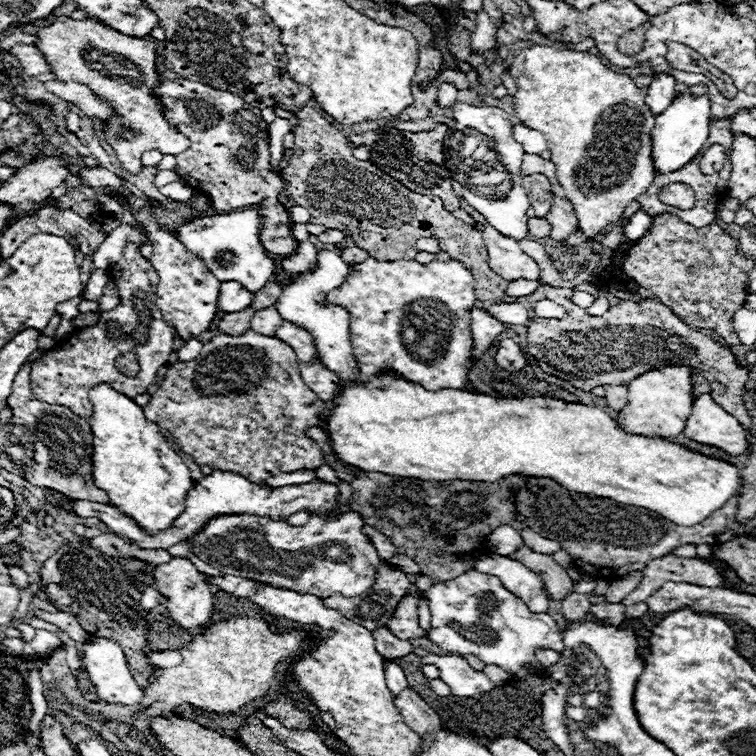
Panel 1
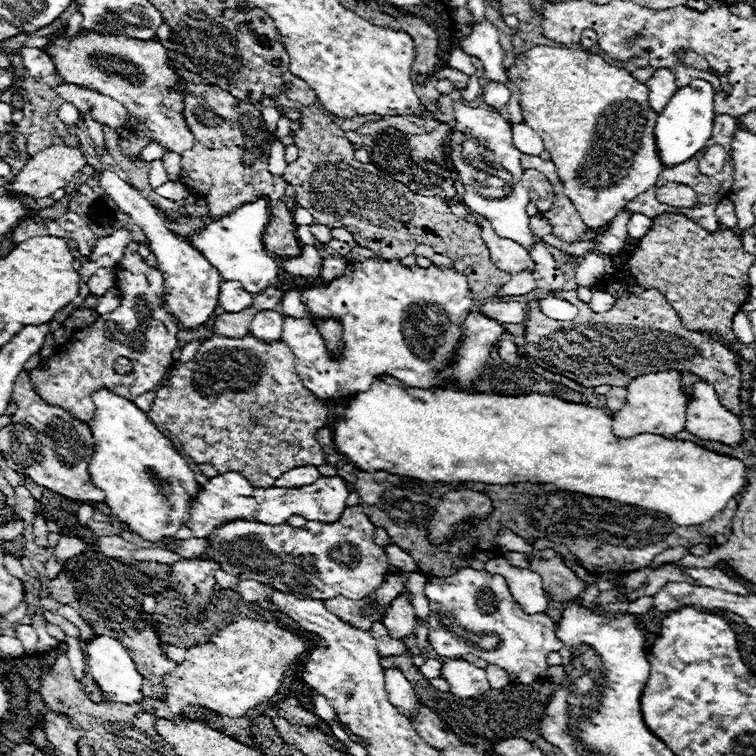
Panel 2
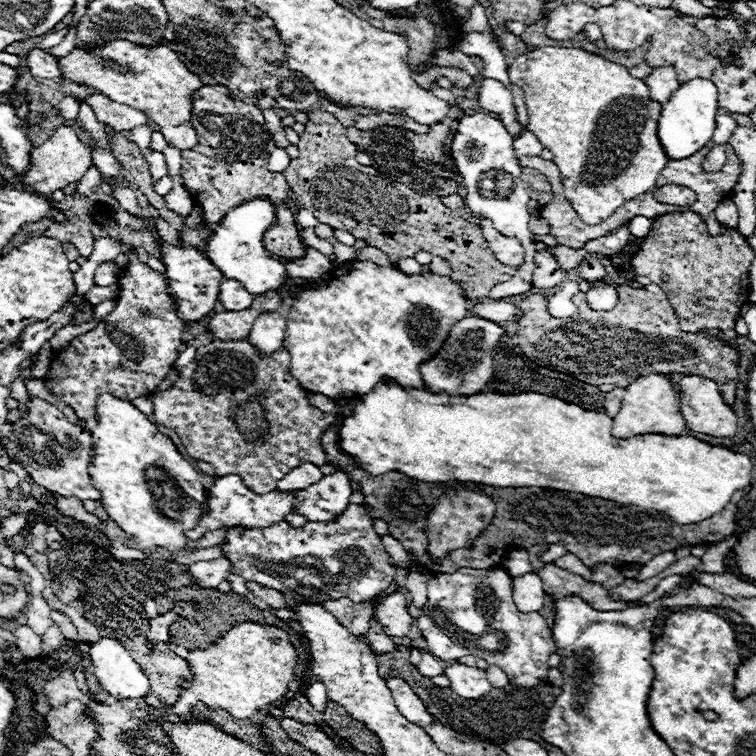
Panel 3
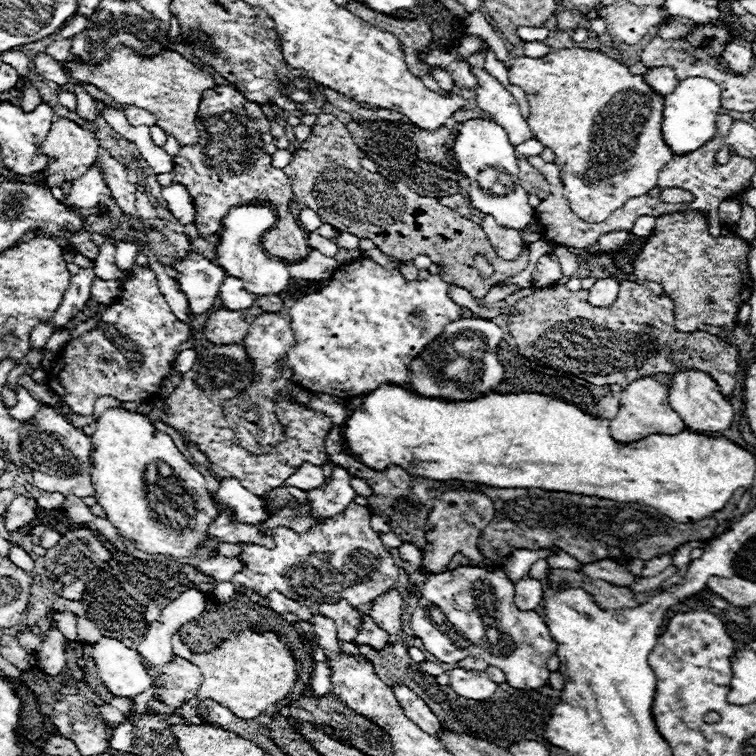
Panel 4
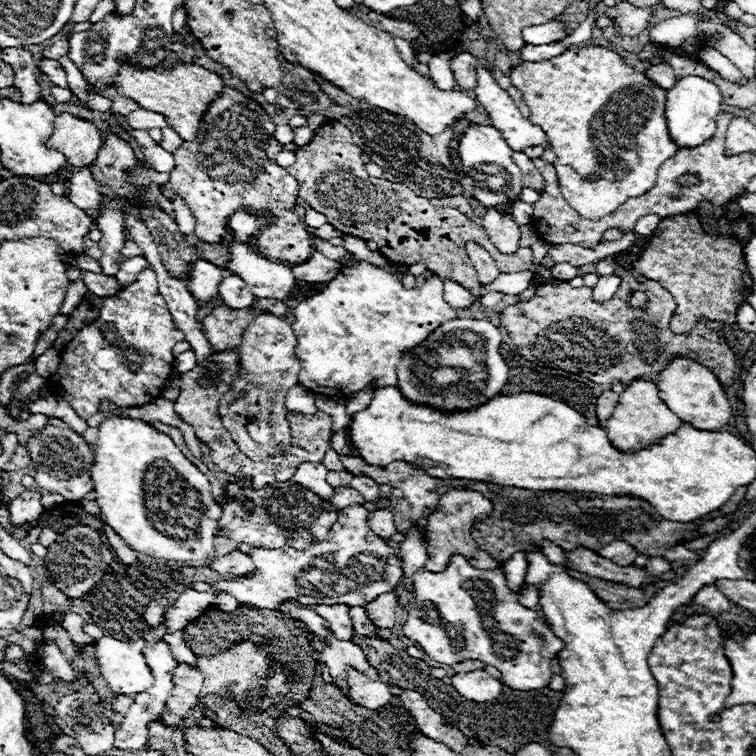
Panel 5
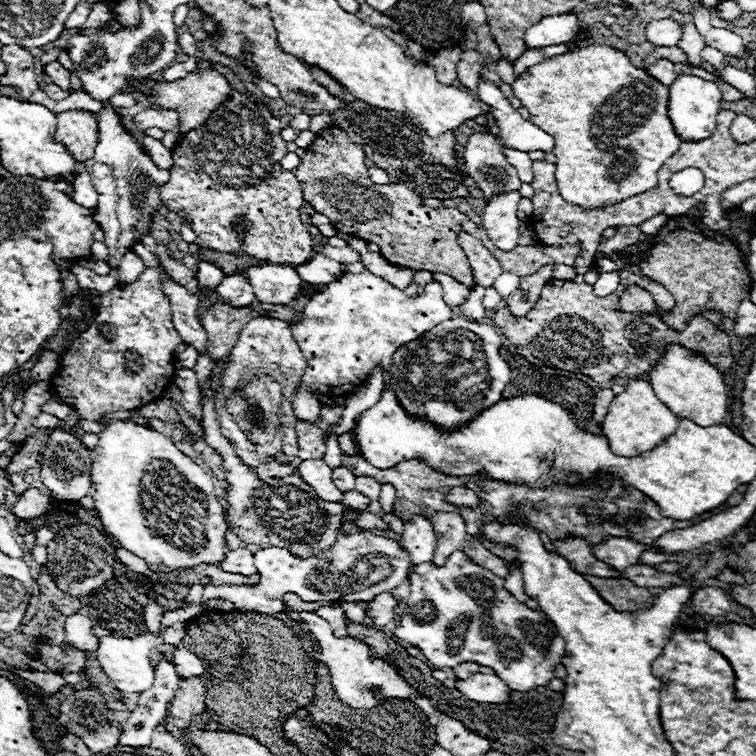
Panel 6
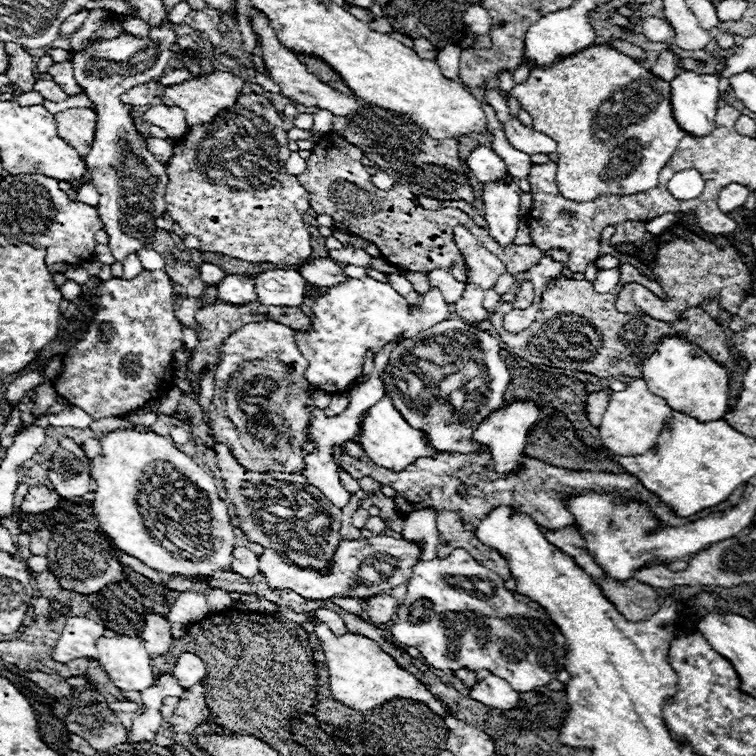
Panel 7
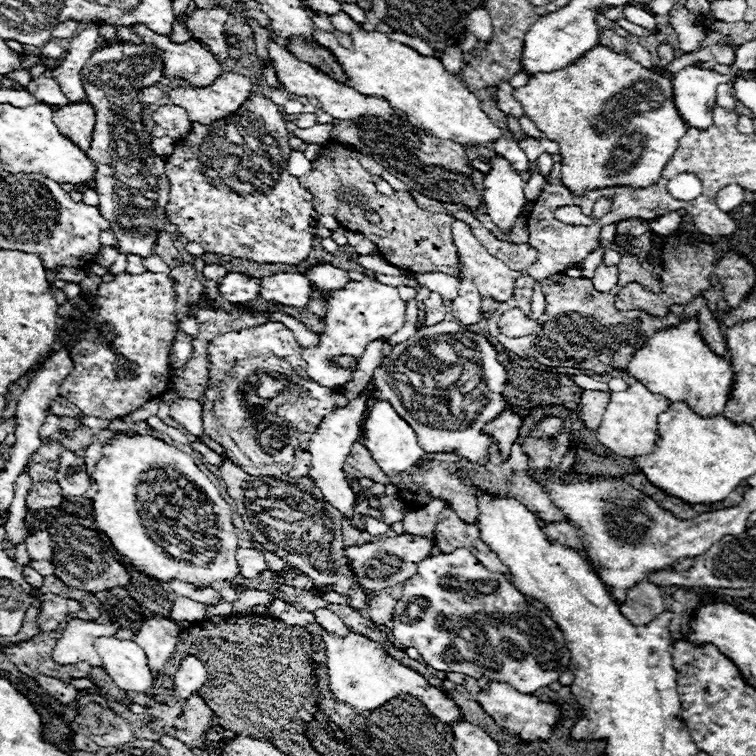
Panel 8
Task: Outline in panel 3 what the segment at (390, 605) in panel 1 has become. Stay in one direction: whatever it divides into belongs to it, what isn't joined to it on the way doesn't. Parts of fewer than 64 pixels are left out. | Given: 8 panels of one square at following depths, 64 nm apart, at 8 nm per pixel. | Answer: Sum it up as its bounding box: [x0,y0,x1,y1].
[324,580,398,634]

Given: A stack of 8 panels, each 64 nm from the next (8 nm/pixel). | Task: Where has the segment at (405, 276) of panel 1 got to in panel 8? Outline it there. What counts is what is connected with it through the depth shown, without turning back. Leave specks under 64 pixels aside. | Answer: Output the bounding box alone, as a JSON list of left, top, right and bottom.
[302,278,446,390]

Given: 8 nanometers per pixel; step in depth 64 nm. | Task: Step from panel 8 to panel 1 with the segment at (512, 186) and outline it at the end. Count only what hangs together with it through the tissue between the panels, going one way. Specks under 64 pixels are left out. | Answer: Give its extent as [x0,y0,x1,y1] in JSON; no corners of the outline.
[484,224,540,282]

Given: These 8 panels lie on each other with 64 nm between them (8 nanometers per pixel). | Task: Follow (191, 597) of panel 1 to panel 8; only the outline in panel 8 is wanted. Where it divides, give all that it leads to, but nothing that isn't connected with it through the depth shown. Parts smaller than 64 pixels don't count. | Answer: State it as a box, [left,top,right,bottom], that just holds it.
[236,548,268,578]

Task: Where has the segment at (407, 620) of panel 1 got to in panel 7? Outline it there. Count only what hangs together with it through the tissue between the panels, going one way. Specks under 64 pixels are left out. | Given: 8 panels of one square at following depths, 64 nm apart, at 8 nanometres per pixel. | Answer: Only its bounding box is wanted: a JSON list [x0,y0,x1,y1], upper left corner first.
[366,594,398,624]

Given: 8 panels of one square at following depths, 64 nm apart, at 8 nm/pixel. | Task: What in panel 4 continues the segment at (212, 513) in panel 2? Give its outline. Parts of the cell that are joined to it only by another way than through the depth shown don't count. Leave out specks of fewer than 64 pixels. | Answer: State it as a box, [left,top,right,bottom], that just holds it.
[214,466,356,524]

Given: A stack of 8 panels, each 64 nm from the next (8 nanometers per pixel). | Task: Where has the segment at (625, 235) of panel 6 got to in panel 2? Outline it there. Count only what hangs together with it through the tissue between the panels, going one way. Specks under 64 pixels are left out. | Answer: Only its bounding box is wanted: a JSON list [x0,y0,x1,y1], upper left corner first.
[282,108,510,300]

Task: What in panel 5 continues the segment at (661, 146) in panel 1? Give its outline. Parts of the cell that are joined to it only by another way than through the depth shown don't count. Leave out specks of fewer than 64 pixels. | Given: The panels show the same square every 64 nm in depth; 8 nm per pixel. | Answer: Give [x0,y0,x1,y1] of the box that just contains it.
[666,76,720,148]

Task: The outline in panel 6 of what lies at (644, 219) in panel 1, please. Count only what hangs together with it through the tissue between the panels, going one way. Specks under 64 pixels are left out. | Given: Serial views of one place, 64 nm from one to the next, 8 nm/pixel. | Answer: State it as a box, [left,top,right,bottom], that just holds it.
[640,216,668,234]

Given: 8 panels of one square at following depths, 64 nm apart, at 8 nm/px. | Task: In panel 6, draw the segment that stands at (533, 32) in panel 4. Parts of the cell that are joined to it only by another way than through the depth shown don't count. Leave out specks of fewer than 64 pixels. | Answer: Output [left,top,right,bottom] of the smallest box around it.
[524,14,580,48]

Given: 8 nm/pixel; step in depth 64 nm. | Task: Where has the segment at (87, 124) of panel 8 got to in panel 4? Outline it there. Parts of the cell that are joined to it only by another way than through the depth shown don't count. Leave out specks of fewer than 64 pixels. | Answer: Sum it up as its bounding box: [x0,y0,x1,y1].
[38,118,98,188]

